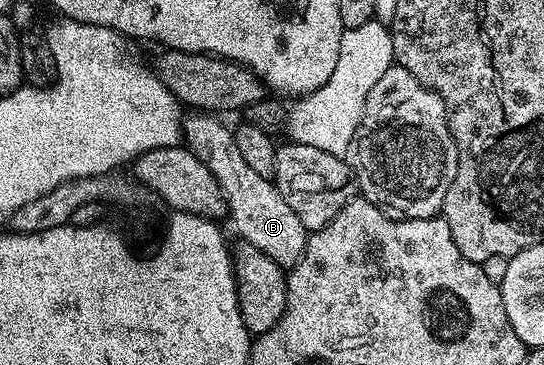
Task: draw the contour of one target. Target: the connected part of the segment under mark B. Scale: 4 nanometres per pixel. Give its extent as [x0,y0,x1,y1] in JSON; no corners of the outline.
[181,112,306,266]

